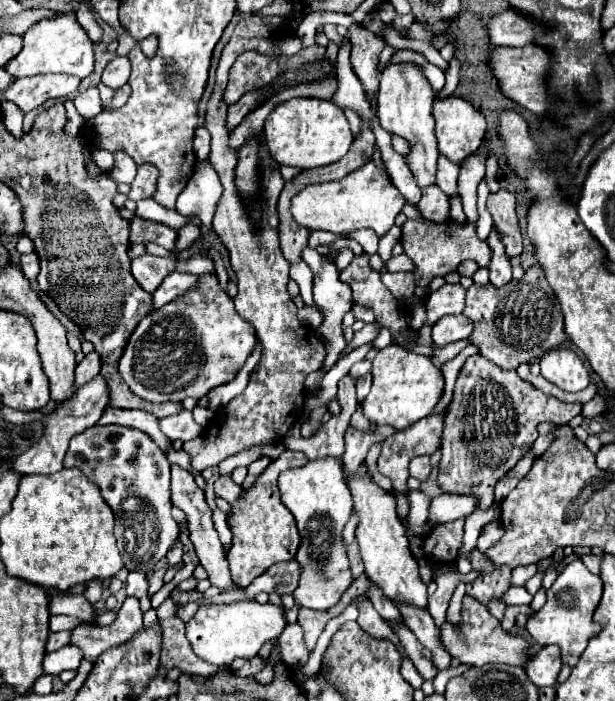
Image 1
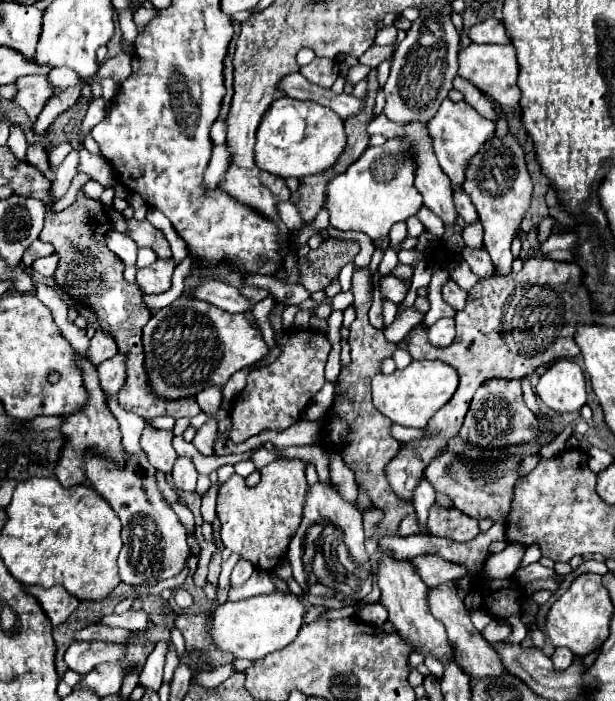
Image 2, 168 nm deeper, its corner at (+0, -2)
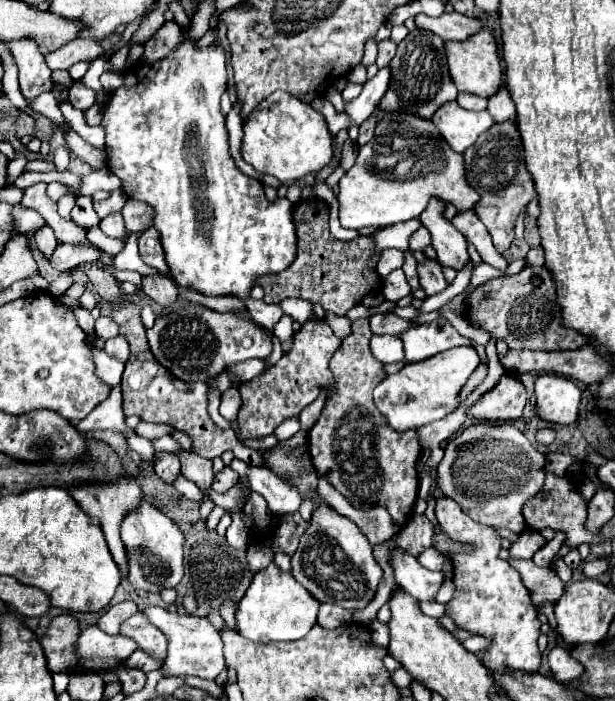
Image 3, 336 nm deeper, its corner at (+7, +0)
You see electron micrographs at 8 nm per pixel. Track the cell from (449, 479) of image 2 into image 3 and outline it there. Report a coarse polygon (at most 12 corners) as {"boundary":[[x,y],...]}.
{"boundary":[[513,426],[449,440],[437,488],[479,524],[523,532],[545,456]]}

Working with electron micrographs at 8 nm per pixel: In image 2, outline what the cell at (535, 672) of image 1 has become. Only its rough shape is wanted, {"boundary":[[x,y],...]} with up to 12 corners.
{"boundary":[[556,648],[552,662],[556,670],[566,670],[574,656],[568,648]]}

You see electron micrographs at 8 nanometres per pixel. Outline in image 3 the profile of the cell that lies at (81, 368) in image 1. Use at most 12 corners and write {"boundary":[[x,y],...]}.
{"boundary":[[101,316],[95,322],[95,334],[103,340],[115,338],[119,326]]}

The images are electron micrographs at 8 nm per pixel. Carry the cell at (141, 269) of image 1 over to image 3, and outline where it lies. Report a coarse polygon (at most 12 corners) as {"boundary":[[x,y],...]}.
{"boundary":[[143,276],[141,290],[161,306],[177,300],[167,276]]}

